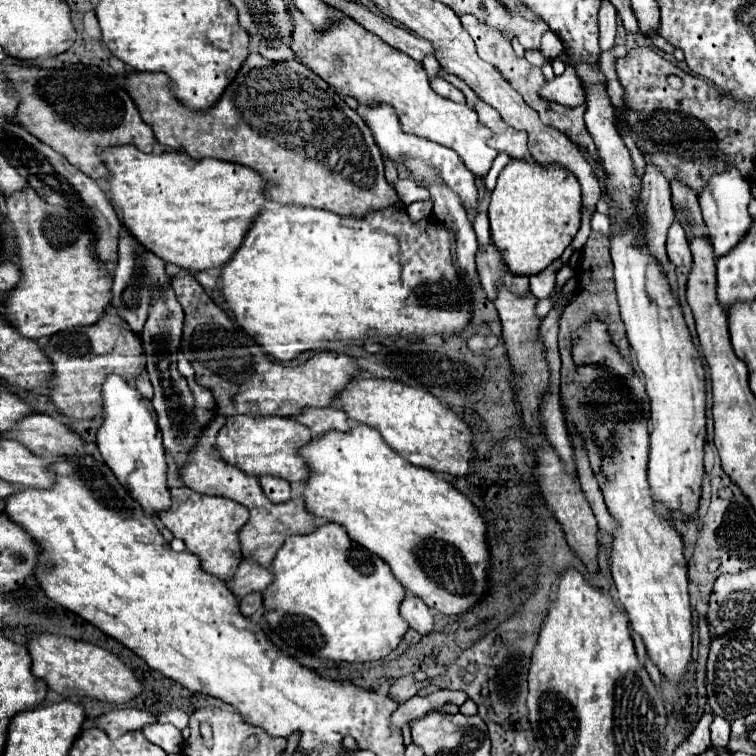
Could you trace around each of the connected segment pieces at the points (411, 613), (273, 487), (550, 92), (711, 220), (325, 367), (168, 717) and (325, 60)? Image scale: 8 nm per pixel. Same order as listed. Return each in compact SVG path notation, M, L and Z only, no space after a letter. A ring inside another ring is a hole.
M407 594L401 602L401 618L409 624L409 628L417 630L419 634L429 634L433 630L433 616L429 608L421 602L421 598Z
M263 476L261 478L261 488L273 504L281 504L281 502L287 502L291 498L291 488L289 488L287 480L273 478L273 476Z
M565 52L559 56L559 60L565 64L565 72L561 76L557 76L553 82L547 82L545 88L541 88L541 96L545 100L551 100L551 102L579 106L587 98L583 82L581 82L575 66L569 62L569 56Z
M731 168L729 172L713 176L709 184L705 186L705 192L699 196L699 204L703 210L703 220L707 224L707 234L713 244L715 256L725 256L731 252L749 232L749 224L753 224L753 218L747 212L747 204L751 202L751 184L743 176L739 176L737 168Z
M317 352L305 364L283 366L279 362L269 362L267 372L251 370L249 378L241 384L229 382L219 374L201 370L197 374L197 382L211 390L217 410L221 416L293 416L293 412L301 412L301 408L323 408L335 400L339 388L343 388L353 376L359 374L359 368L351 356L335 354L335 352Z
M169 710L169 712L159 716L159 722L169 722L169 724L177 726L179 730L183 730L189 724L189 714L183 712L183 710Z
M289 6L289 10L293 12L295 18L293 50L297 52L297 58L301 58L325 82L357 98L359 102L393 104L399 112L401 128L407 134L455 150L475 176L485 176L489 172L497 156L497 150L489 146L493 132L479 122L477 112L467 108L467 104L455 104L447 98L437 96L429 86L421 62L413 60L411 56L405 56L403 52L393 50L381 38L363 30L363 26L359 26L355 20L347 16L345 20L341 20L341 24L337 24L337 28L333 28L333 32L327 32L327 36L317 36L317 32L313 32L313 26L309 24L309 20L305 20L305 16L301 16L293 6ZM333 56L341 56L343 60L341 68L333 66Z

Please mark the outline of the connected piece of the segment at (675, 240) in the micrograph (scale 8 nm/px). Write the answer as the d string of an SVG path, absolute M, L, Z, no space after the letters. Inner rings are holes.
M673 222L669 228L667 236L667 256L675 266L691 266L691 250L689 250L689 240L685 236L685 230L681 224Z

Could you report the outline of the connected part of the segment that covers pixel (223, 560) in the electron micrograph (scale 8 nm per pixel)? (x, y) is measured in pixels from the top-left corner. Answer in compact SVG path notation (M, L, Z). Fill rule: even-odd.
M169 488L169 492L171 508L159 512L159 520L173 532L175 538L181 538L185 542L187 552L195 554L201 560L201 568L205 568L205 572L217 578L229 576L229 572L233 572L233 568L237 568L241 562L237 532L249 518L247 508L229 498L199 494L191 488Z

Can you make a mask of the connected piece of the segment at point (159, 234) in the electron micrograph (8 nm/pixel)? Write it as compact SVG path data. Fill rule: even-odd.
M133 144L101 148L97 154L109 170L109 176L105 178L109 186L107 196L121 212L125 228L133 232L137 242L157 258L177 264L189 272L221 268L221 264L239 248L241 236L245 236L245 228L249 228L249 220L253 220L267 202L263 196L263 180L253 170L233 162L213 158L193 160L185 152L145 154Z

